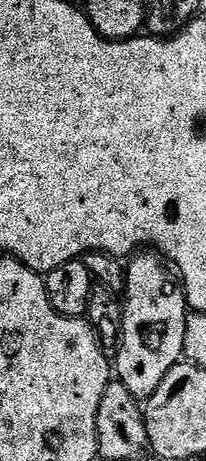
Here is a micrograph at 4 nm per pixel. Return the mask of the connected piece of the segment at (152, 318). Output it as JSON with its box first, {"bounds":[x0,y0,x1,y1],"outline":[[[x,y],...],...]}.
{"bounds":[113,251,189,403],"outline":[[[140,251],[125,265],[125,284],[121,290],[123,306],[123,330],[119,336],[119,349],[113,358],[113,373],[119,382],[141,403],[161,387],[161,379],[173,371],[175,365],[184,360],[185,327],[189,310],[187,294],[183,292],[180,278],[173,272],[172,266],[158,252]]]}

